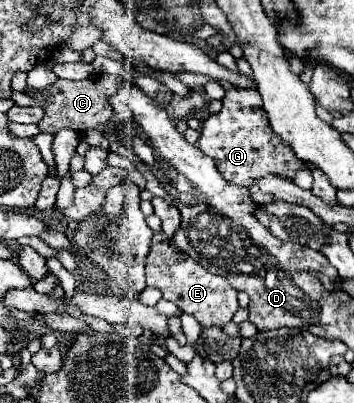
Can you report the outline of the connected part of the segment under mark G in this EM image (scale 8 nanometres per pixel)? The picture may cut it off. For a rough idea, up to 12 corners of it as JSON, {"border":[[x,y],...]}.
{"border":[[225,82],[199,148],[237,186],[299,168],[257,90]]}

